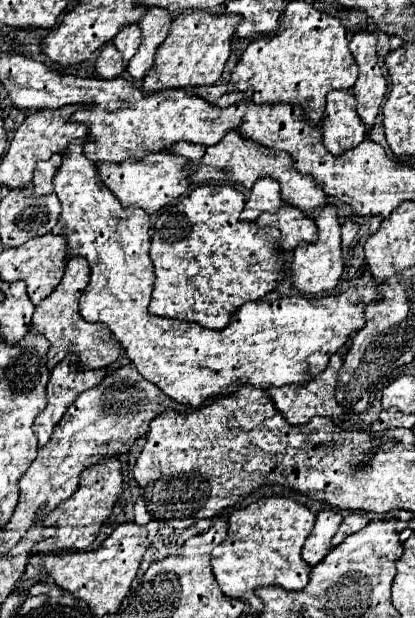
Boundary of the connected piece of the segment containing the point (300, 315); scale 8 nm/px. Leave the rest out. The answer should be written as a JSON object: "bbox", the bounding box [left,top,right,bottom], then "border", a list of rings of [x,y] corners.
{"bbox":[52,139,382,407],"border":[[[74,139],[62,153],[62,165],[54,177],[54,191],[62,203],[62,215],[52,233],[62,235],[68,243],[78,243],[74,255],[88,259],[92,269],[86,291],[80,299],[80,315],[90,323],[104,323],[122,343],[126,357],[134,367],[156,387],[160,387],[174,401],[188,407],[202,407],[206,401],[224,395],[224,387],[230,385],[252,385],[260,389],[282,387],[282,385],[306,385],[314,375],[322,373],[330,357],[358,331],[364,327],[364,307],[376,299],[382,299],[376,291],[378,283],[368,279],[364,287],[350,287],[338,295],[322,297],[280,297],[268,301],[244,303],[230,325],[224,331],[210,331],[198,323],[158,319],[148,313],[150,293],[154,285],[154,267],[148,257],[150,249],[150,215],[138,205],[122,207],[118,197],[102,183],[98,167],[94,161],[86,159],[82,147],[88,139]]]}

